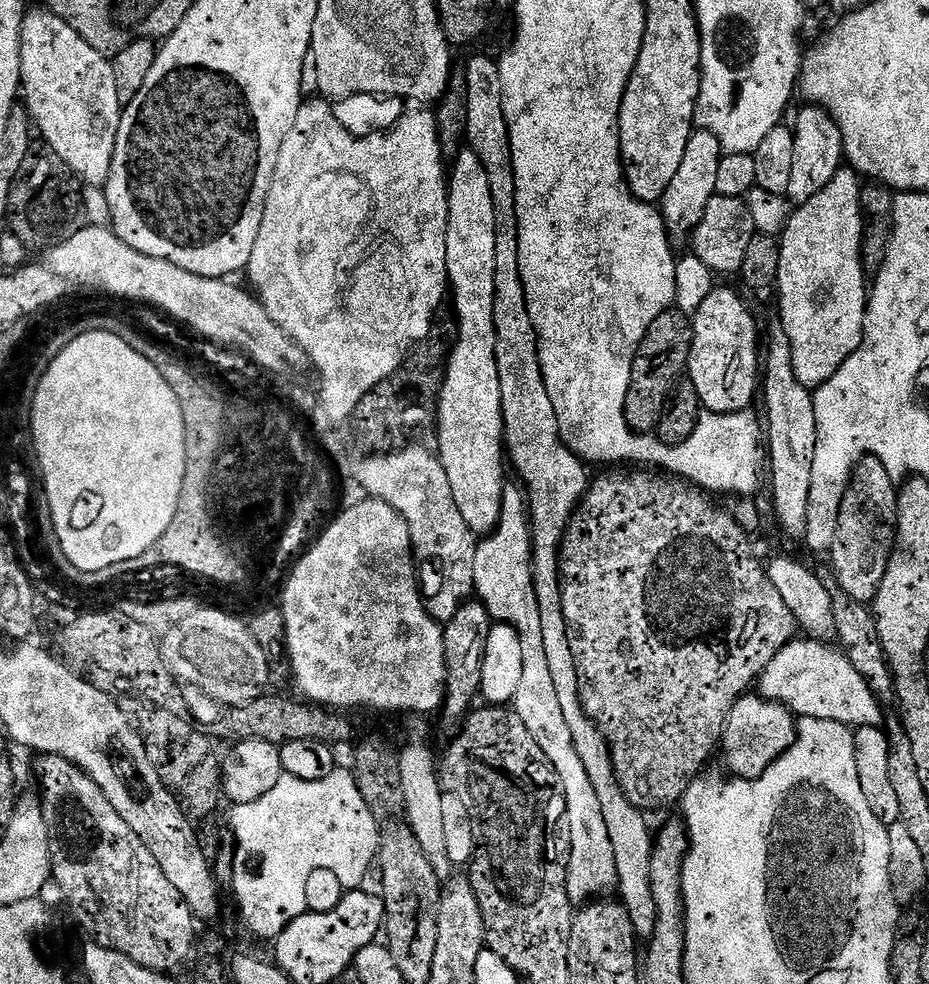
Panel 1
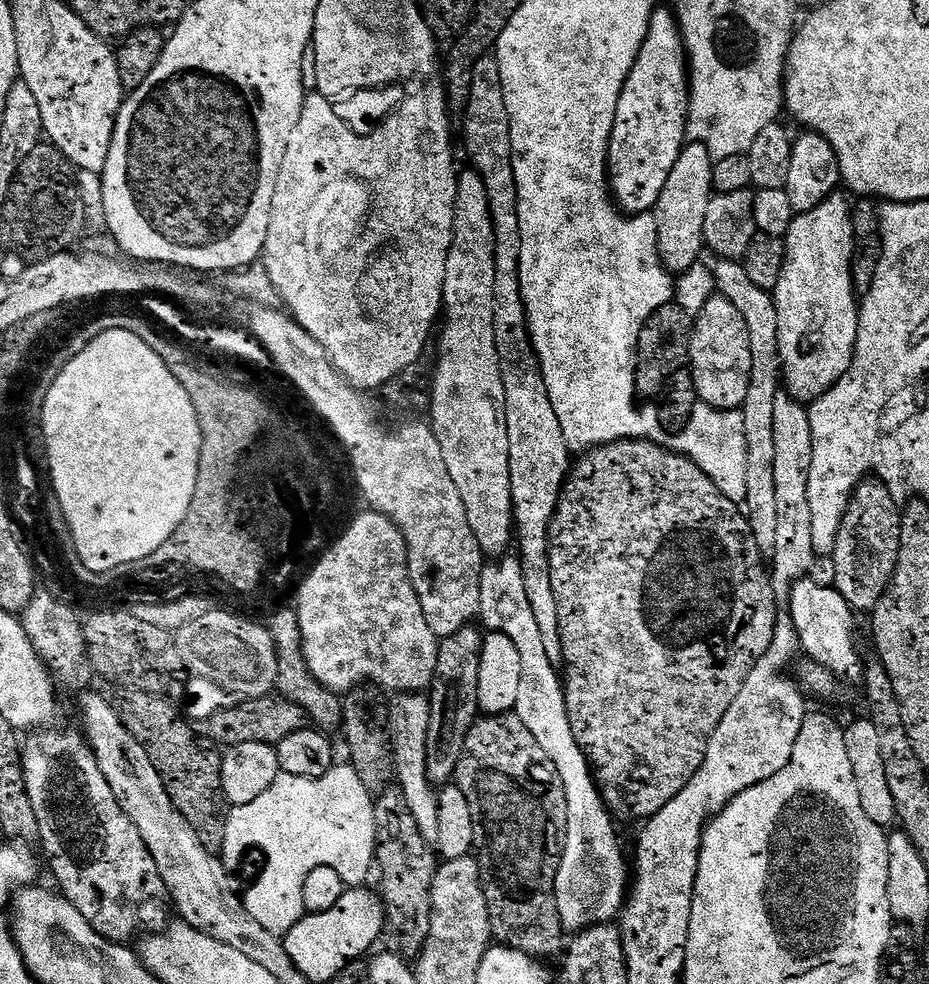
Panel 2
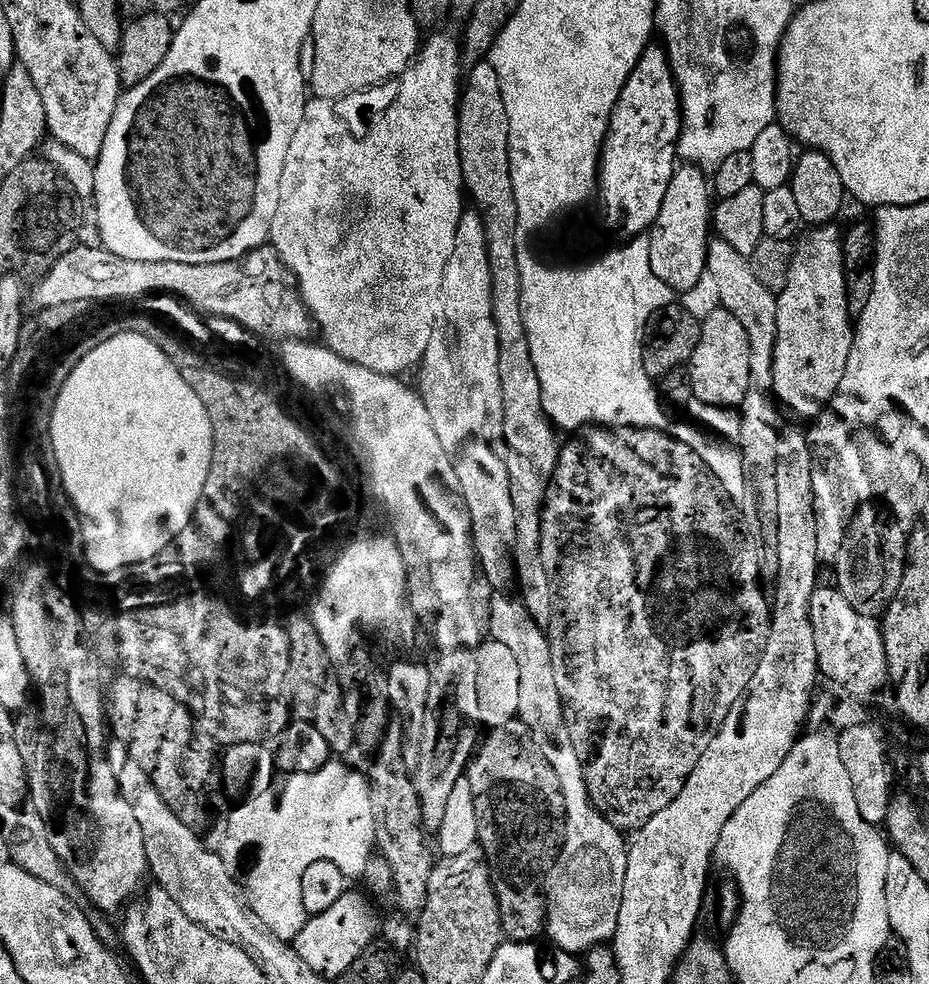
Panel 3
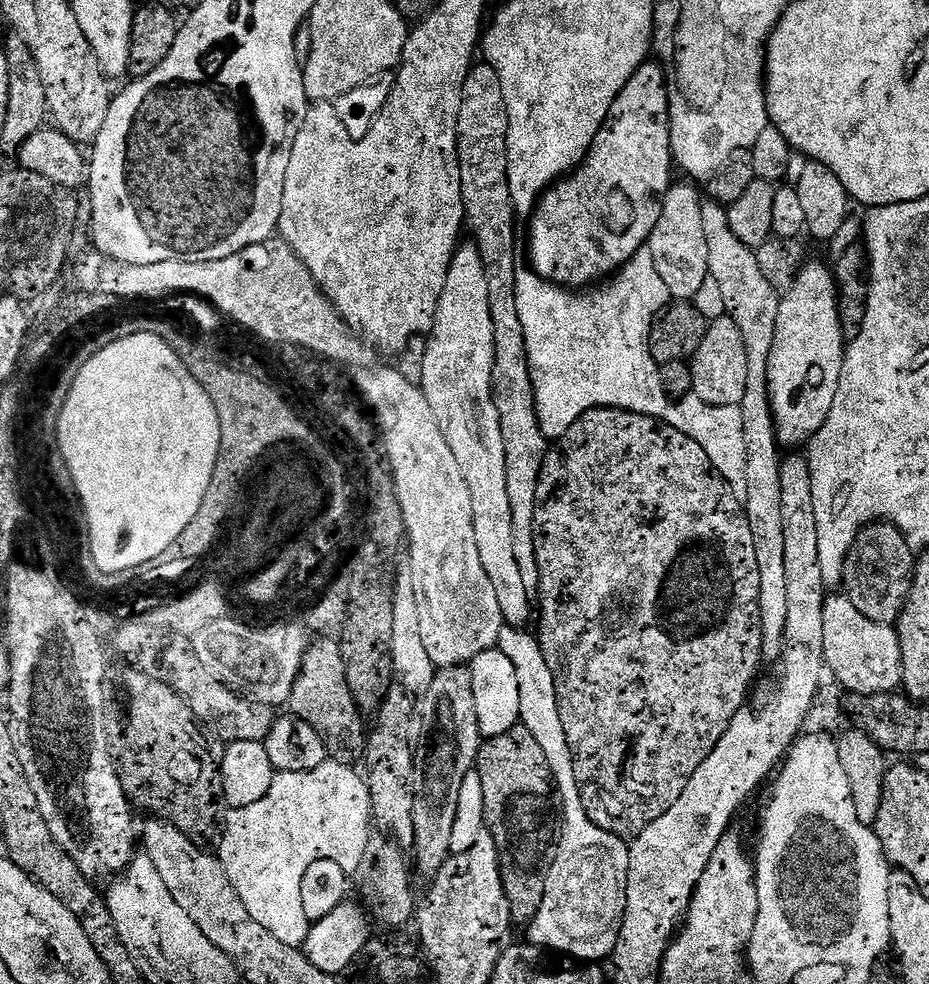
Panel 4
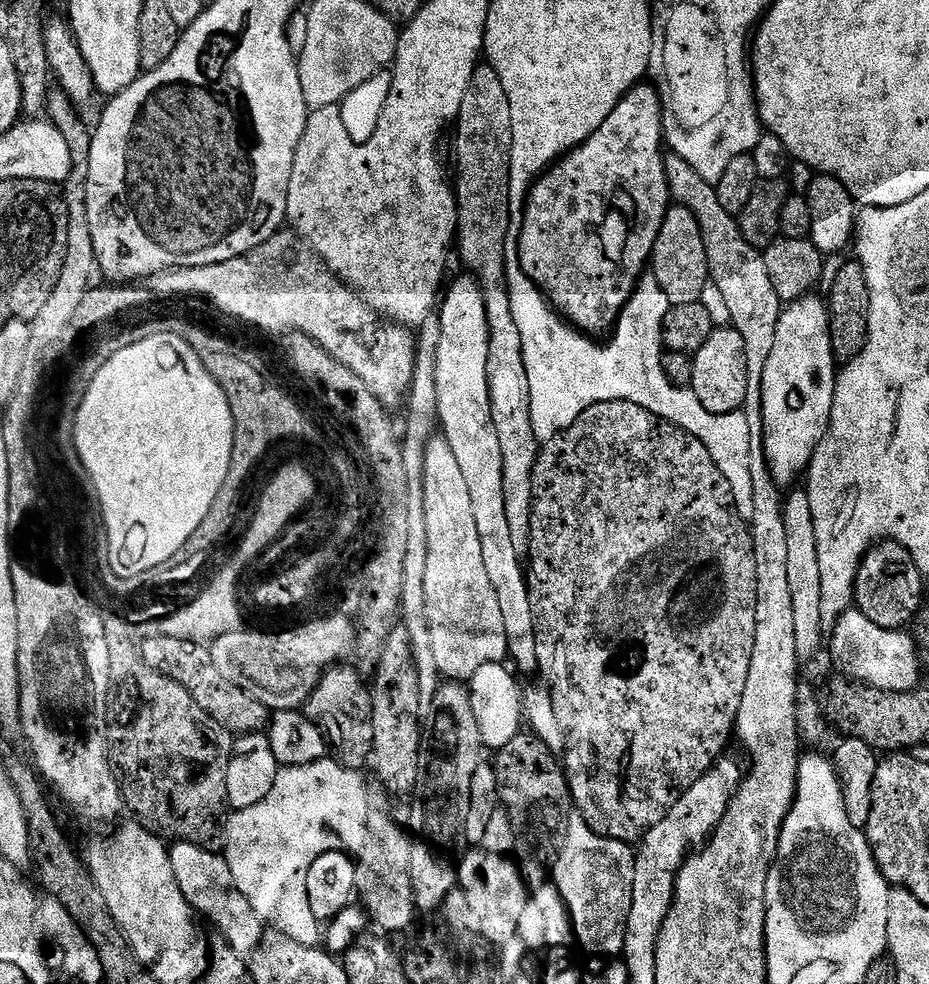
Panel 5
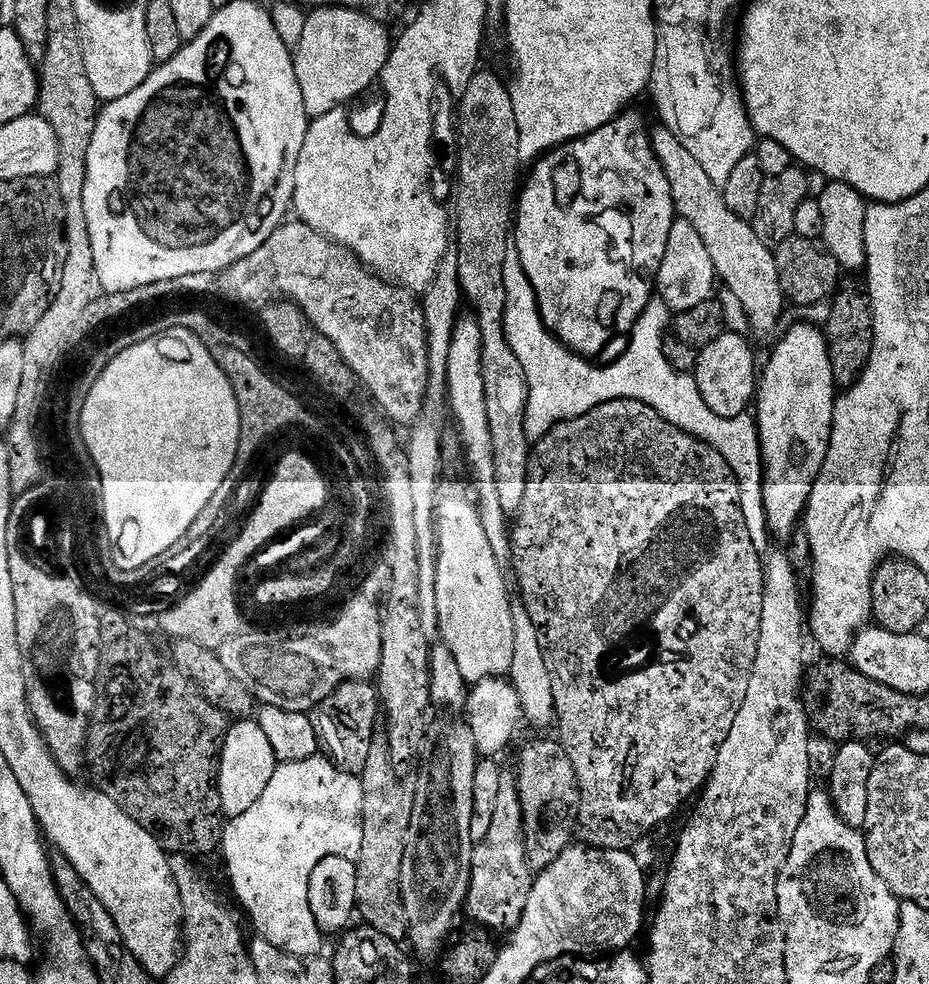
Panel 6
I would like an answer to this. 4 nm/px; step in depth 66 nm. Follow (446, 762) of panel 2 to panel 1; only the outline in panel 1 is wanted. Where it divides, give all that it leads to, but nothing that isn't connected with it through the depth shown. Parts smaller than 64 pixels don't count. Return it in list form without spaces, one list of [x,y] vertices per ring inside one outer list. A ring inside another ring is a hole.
[[[465,602],[443,625],[444,629],[444,702],[442,713],[450,723],[459,725],[473,711],[472,699],[480,696],[482,662],[486,654],[486,638],[494,621],[479,602]]]

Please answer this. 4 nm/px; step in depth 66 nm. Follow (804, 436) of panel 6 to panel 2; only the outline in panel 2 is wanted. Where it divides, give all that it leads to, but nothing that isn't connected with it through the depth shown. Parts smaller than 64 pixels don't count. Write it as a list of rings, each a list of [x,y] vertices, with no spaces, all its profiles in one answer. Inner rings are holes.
[[[833,194],[814,206],[814,210],[799,213],[786,237],[784,269],[774,290],[778,310],[778,350],[783,387],[787,395],[801,402],[817,400],[834,387],[850,370],[852,355],[856,353],[860,305],[852,280],[852,255],[856,252],[852,210],[851,203],[847,204],[840,194]]]

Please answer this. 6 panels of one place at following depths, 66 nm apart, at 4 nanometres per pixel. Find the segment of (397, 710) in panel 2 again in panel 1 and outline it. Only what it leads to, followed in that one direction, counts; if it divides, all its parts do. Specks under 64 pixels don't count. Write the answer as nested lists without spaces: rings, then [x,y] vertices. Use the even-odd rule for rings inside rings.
[[[418,714],[409,715],[406,722],[406,740],[404,746],[399,749],[399,773],[401,775],[402,790],[400,799],[402,801],[403,819],[408,829],[418,838],[418,846],[422,846],[422,854],[430,862],[430,866],[441,878],[453,875],[454,865],[446,854],[446,834],[443,833],[442,823],[442,798],[445,791],[440,786],[438,764],[436,756],[428,744],[428,724],[425,717]]]

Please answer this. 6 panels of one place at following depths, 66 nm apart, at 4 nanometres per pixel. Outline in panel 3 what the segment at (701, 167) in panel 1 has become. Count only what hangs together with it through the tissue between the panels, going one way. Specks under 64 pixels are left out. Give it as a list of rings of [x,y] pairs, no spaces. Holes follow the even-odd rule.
[[[691,163],[677,167],[670,178],[666,199],[650,232],[650,262],[654,274],[672,287],[673,293],[690,290],[708,270],[708,246],[714,232],[714,192],[705,169]]]

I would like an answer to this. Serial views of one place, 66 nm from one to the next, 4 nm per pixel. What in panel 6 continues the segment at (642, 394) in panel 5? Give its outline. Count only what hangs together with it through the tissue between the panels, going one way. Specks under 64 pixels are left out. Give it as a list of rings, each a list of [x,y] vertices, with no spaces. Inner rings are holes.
[[[509,258],[502,265],[502,278],[506,278],[506,338],[510,342],[510,350],[518,354],[518,362],[522,362],[522,370],[526,374],[528,383],[528,405],[526,406],[526,434],[529,441],[535,442],[547,434],[551,428],[558,426],[567,420],[578,418],[590,410],[594,410],[599,404],[605,404],[611,400],[637,400],[662,414],[666,422],[678,426],[684,432],[697,436],[704,443],[709,444],[730,466],[730,470],[736,475],[736,481],[740,487],[740,505],[742,506],[742,518],[746,518],[746,530],[750,530],[750,542],[761,554],[767,553],[770,548],[770,533],[768,519],[764,509],[764,469],[760,458],[760,433],[756,427],[756,421],[751,415],[745,414],[734,418],[722,418],[706,406],[702,394],[696,385],[695,375],[687,372],[676,372],[666,362],[664,353],[664,338],[670,328],[670,313],[663,300],[654,298],[646,306],[644,313],[638,317],[635,326],[630,333],[632,341],[628,349],[617,358],[613,364],[605,368],[599,368],[596,362],[580,356],[572,351],[544,325],[544,319],[540,317],[540,307],[536,301],[536,291],[530,286],[526,274],[522,270],[522,262],[515,258]]]

